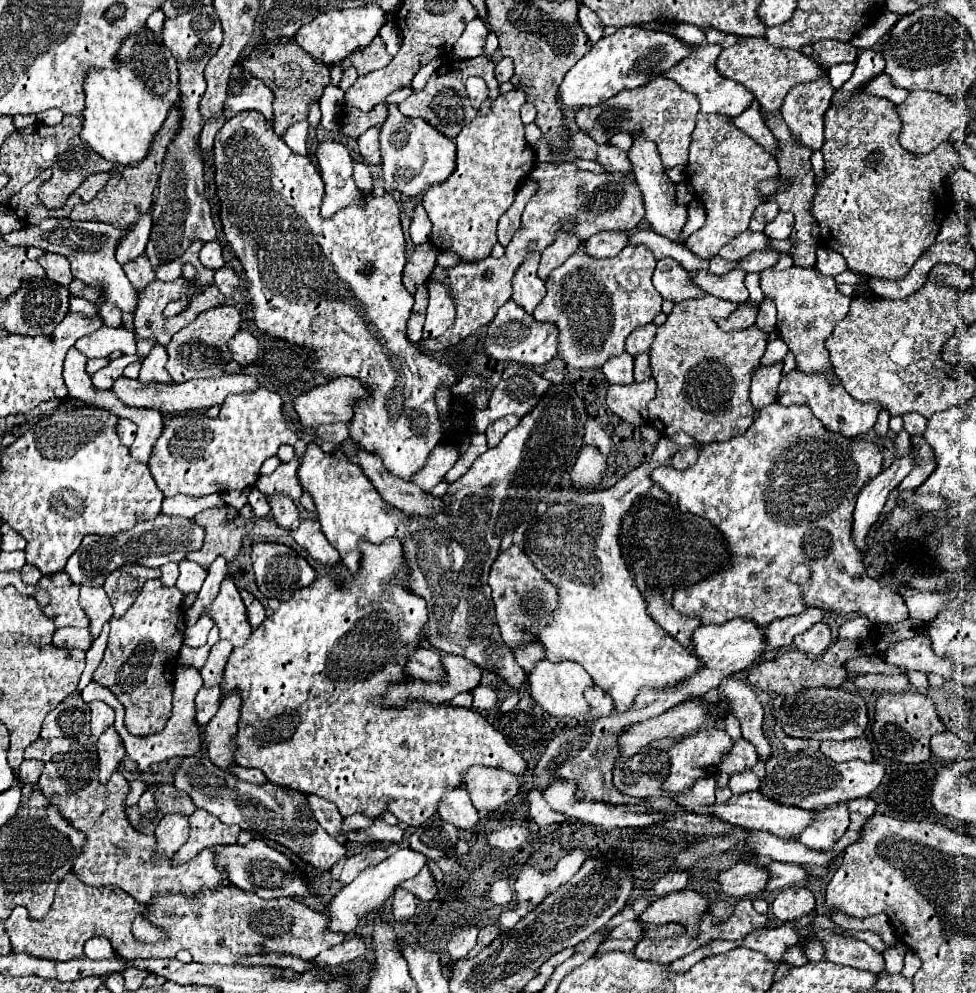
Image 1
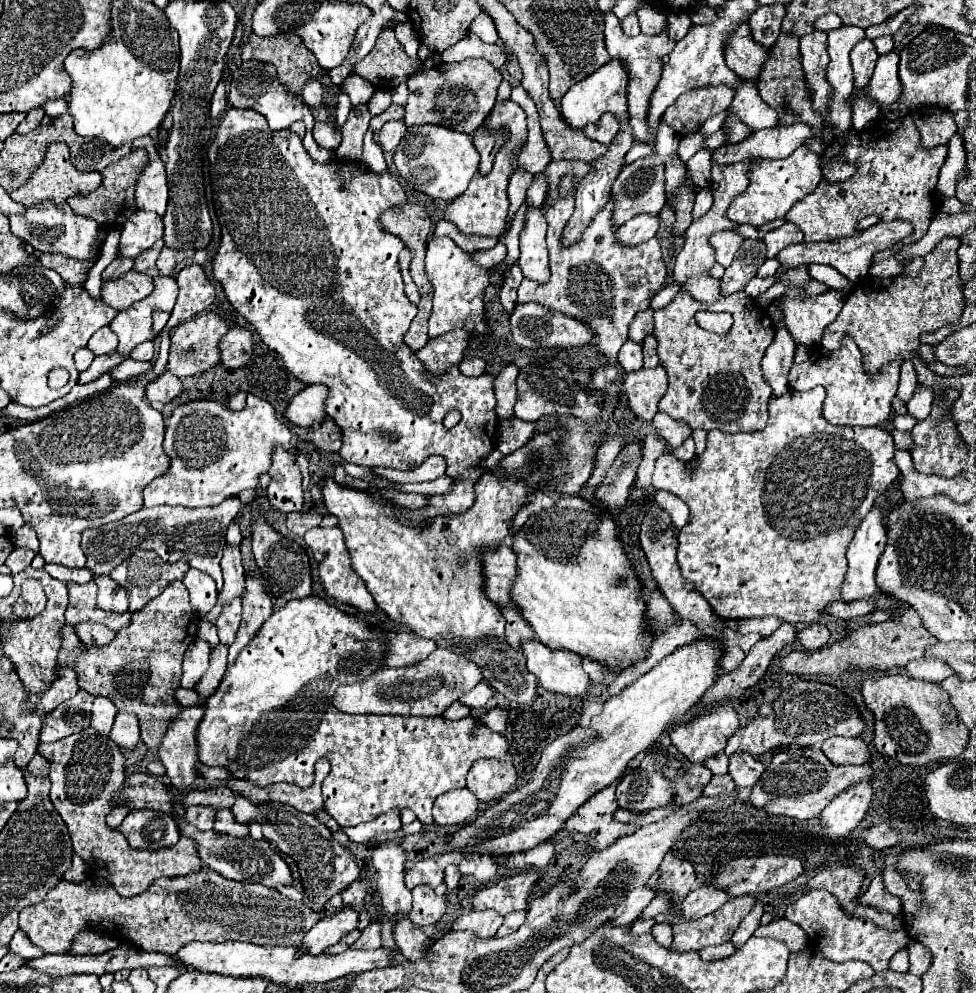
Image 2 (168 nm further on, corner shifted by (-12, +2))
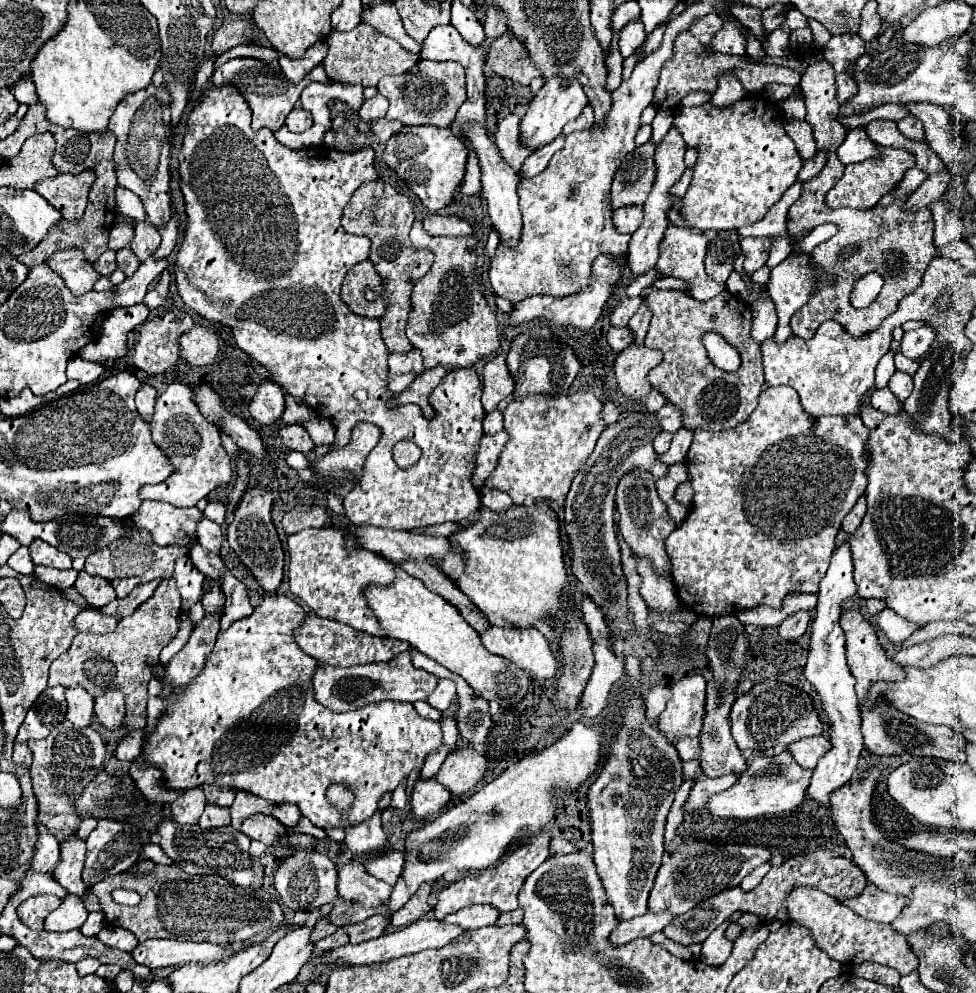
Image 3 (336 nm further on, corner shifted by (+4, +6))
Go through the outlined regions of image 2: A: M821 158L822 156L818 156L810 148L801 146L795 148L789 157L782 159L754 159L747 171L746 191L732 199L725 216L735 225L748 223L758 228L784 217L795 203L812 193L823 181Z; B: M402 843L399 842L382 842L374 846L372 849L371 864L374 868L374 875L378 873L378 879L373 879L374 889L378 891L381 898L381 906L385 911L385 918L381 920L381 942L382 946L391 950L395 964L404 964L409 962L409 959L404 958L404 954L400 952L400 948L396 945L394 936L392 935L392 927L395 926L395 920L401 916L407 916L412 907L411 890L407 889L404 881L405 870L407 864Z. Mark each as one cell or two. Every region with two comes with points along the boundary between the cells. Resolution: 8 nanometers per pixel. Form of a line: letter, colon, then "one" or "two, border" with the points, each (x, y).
A: one
B: one

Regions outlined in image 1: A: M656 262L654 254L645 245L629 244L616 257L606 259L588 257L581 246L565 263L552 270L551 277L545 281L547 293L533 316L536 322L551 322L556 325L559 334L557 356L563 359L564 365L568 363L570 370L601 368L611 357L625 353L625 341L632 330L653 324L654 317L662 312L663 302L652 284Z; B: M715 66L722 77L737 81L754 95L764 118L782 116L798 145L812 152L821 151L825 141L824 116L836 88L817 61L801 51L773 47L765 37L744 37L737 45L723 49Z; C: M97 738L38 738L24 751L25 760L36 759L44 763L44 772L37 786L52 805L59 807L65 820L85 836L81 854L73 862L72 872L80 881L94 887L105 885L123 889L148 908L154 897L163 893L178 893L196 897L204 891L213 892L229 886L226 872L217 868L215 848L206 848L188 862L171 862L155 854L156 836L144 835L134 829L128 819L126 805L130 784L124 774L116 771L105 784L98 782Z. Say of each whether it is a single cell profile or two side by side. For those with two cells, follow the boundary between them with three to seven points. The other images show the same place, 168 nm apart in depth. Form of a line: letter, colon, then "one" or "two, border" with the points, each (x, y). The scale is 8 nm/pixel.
A: one
B: two, border (825, 72), (816, 80), (794, 85), (783, 98), (780, 105), (781, 115)
C: one

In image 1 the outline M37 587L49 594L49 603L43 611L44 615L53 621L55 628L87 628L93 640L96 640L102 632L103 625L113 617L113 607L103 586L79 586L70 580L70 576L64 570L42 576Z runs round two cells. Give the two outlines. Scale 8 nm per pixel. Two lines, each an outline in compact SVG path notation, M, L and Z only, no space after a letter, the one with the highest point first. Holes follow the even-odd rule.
M64 570L42 576L37 587L49 594L49 603L43 611L53 621L55 628L89 627L86 612L79 605L80 586L72 582Z
M80 586L79 605L86 612L93 640L102 632L103 625L113 617L113 607L103 586Z

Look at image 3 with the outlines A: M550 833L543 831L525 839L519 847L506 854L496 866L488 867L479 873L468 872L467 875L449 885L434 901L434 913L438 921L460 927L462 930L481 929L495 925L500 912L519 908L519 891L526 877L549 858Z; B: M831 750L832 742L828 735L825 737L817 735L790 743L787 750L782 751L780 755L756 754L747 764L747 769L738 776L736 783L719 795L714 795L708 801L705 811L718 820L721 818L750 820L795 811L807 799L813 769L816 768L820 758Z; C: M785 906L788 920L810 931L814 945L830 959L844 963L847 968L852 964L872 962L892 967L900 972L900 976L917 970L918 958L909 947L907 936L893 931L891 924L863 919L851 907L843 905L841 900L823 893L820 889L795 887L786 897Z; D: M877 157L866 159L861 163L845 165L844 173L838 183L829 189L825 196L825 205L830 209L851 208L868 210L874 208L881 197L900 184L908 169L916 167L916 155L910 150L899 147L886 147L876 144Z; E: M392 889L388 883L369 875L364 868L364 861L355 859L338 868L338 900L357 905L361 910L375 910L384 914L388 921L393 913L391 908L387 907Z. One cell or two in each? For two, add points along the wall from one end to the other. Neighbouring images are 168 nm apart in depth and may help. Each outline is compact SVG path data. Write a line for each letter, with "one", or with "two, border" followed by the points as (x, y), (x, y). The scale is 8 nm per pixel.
A: two, border (499, 912), (491, 904), (474, 903), (452, 911), (443, 920)
B: two, border (787, 750), (801, 766), (812, 770)
C: one
D: one
E: one

